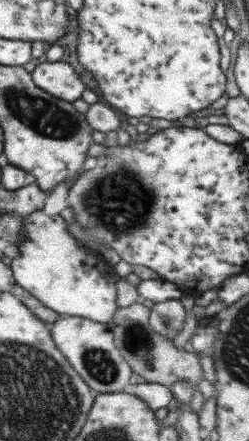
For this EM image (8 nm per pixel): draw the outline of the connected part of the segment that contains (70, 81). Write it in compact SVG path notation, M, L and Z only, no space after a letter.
M46 61L35 65L31 76L37 87L63 101L77 101L87 89L85 83L75 72L75 67L62 61Z

